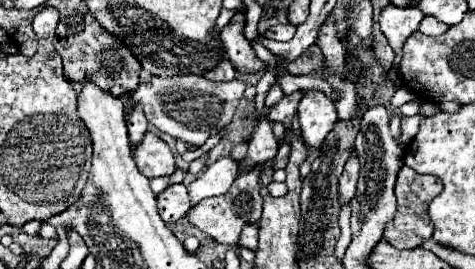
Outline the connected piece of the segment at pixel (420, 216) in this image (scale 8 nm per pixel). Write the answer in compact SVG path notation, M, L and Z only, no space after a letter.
M403 166L397 184L395 184L395 196L397 196L397 214L395 218L387 224L383 238L393 244L395 248L415 248L421 246L425 240L431 238L431 220L427 220L427 204L443 190L443 184L435 176L423 176L411 170L409 166Z

